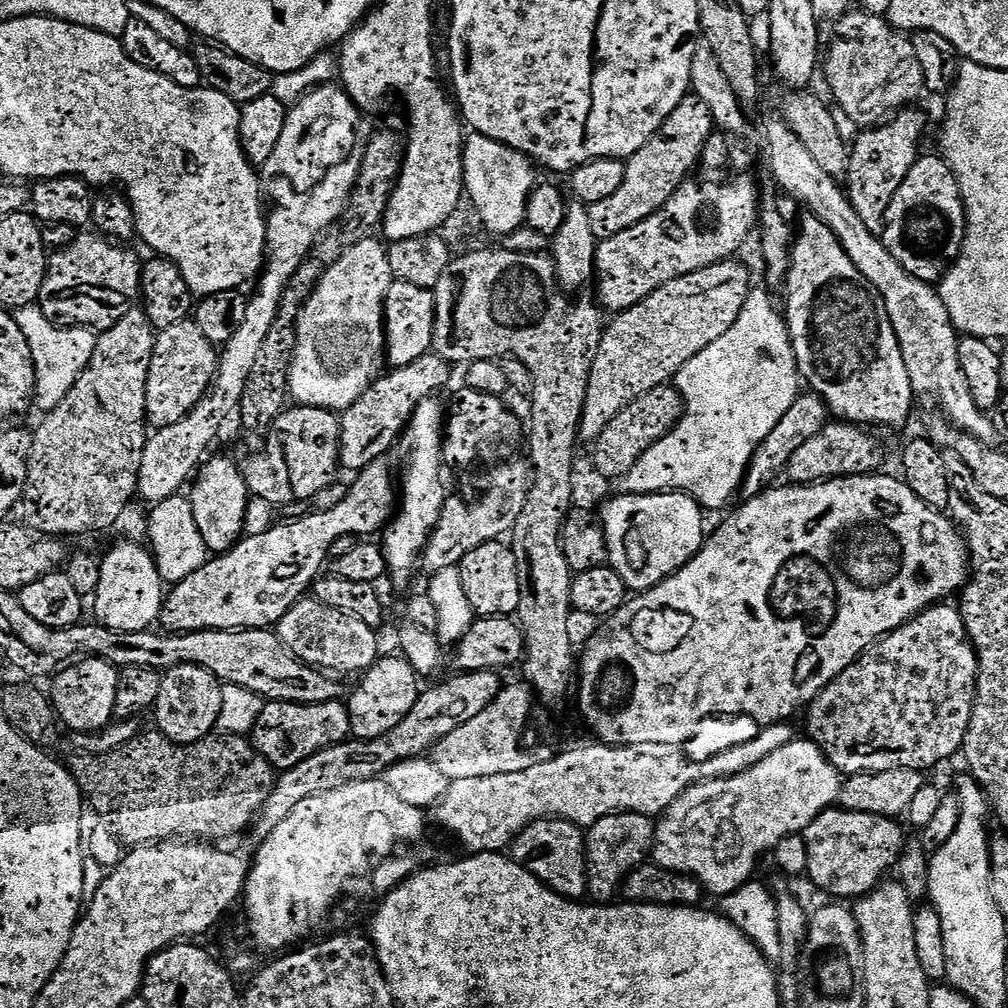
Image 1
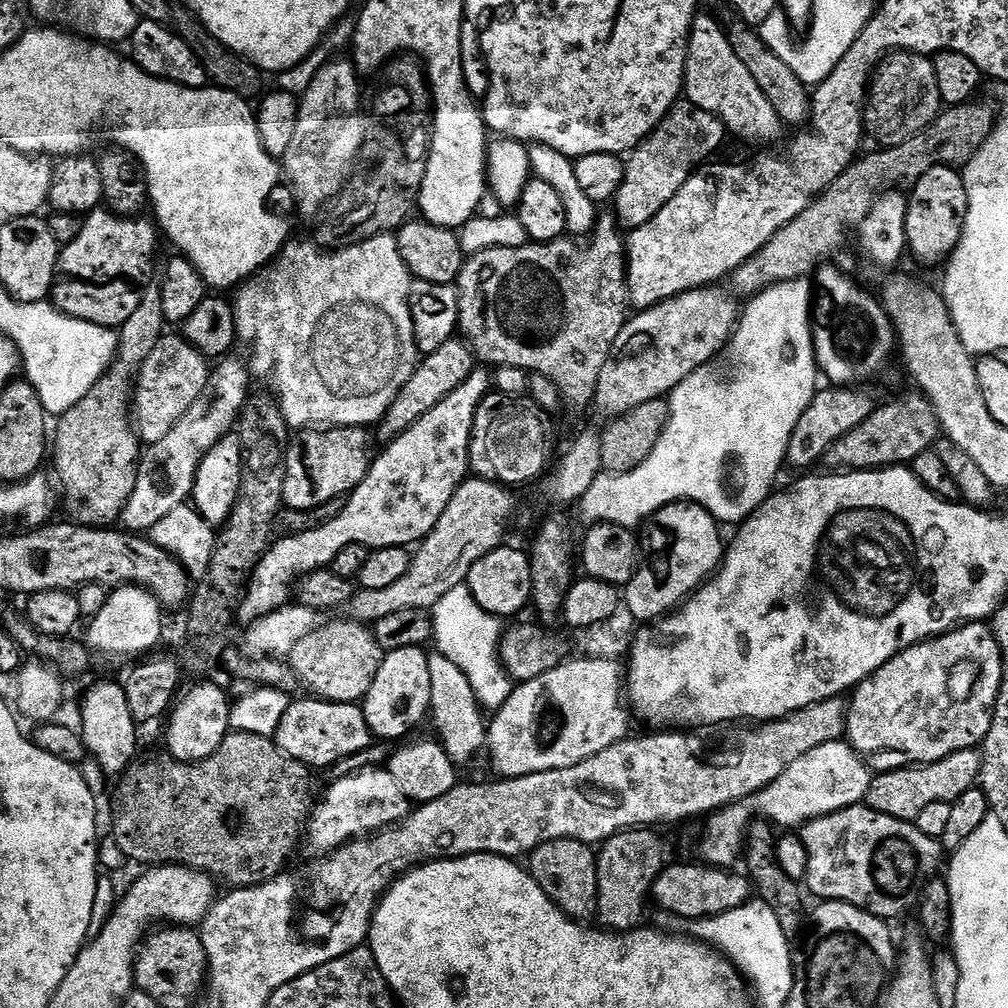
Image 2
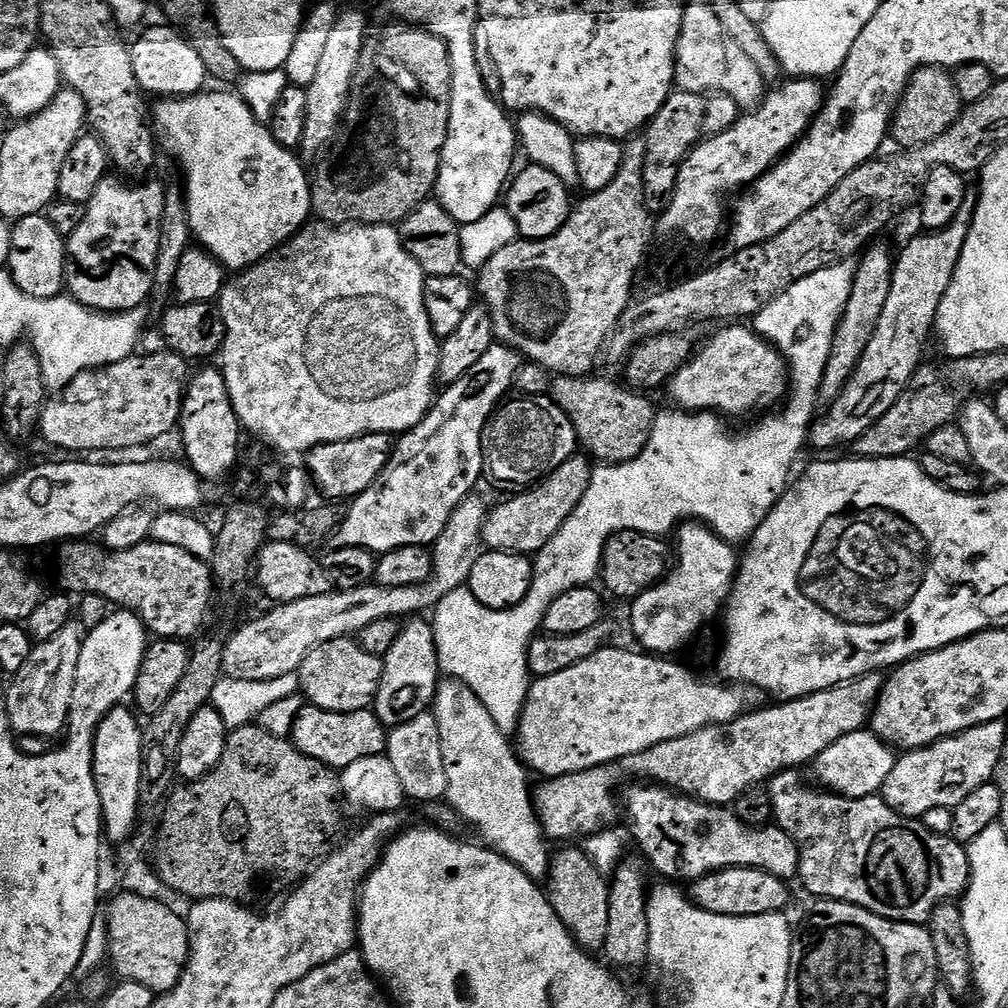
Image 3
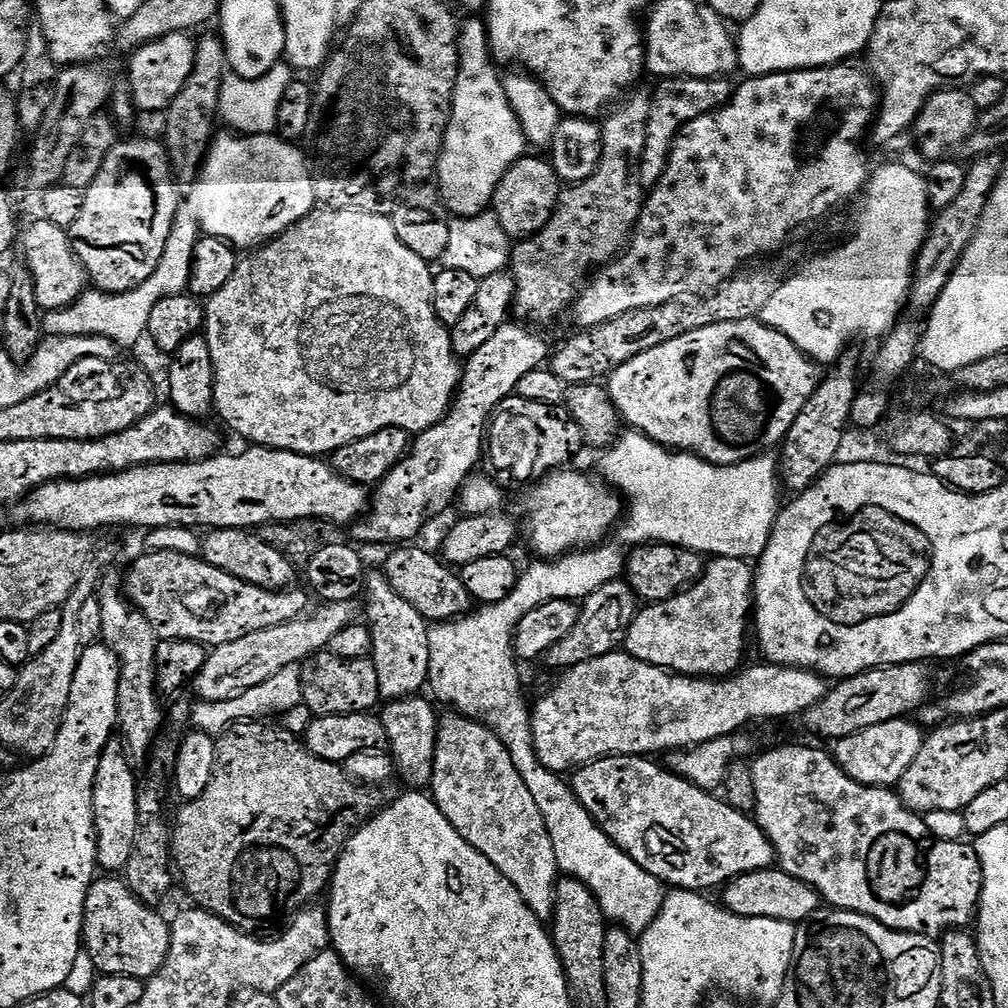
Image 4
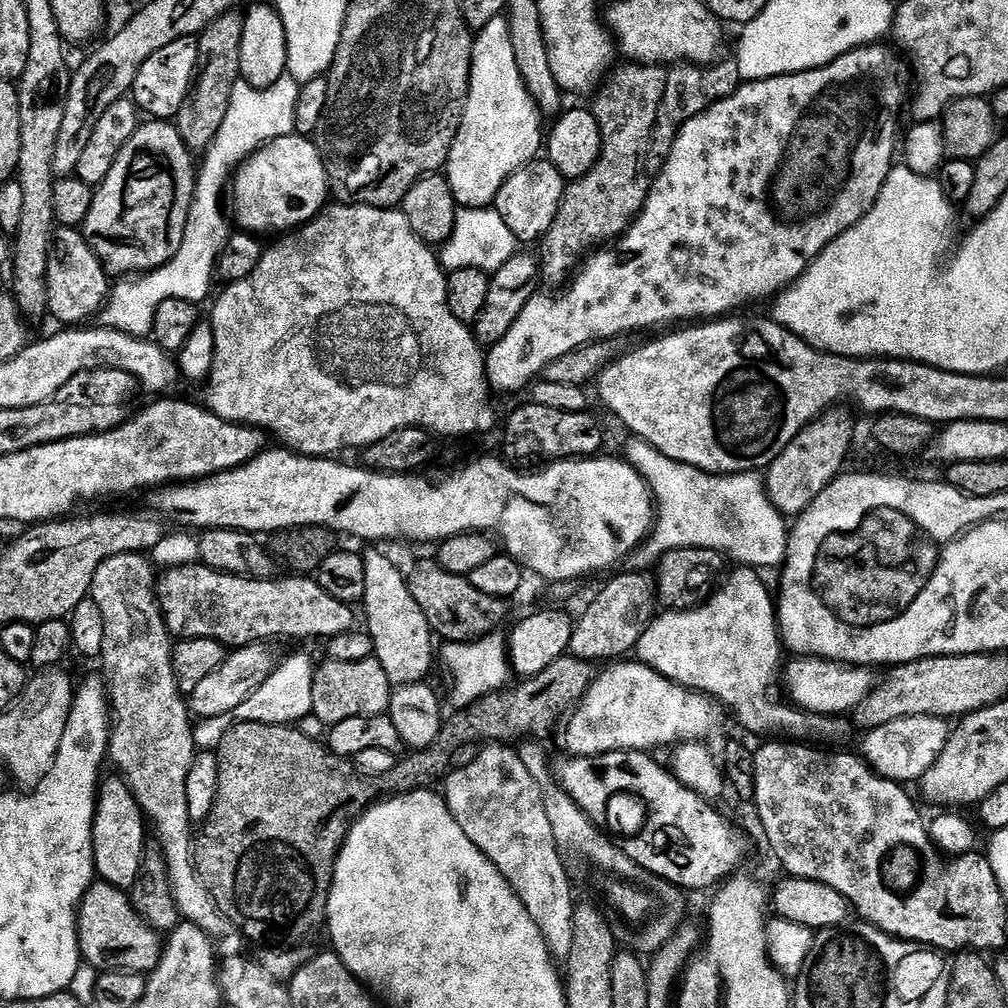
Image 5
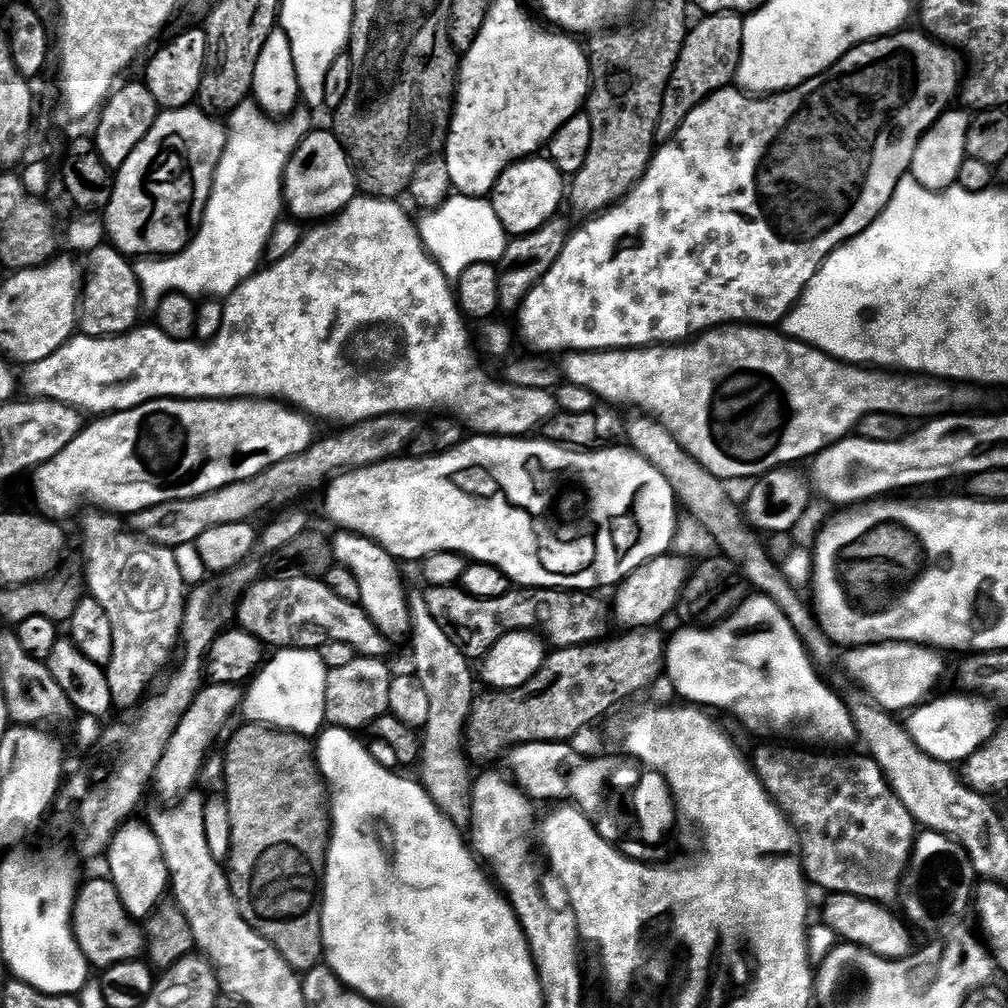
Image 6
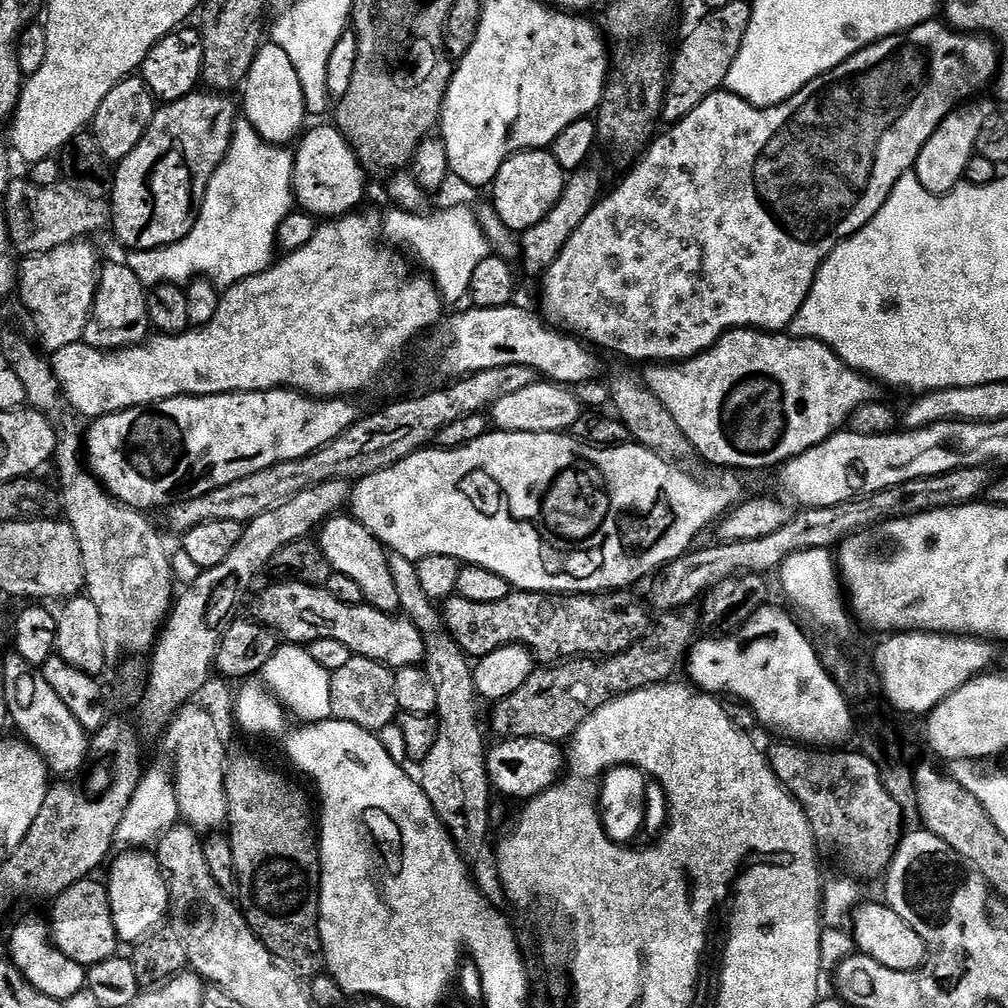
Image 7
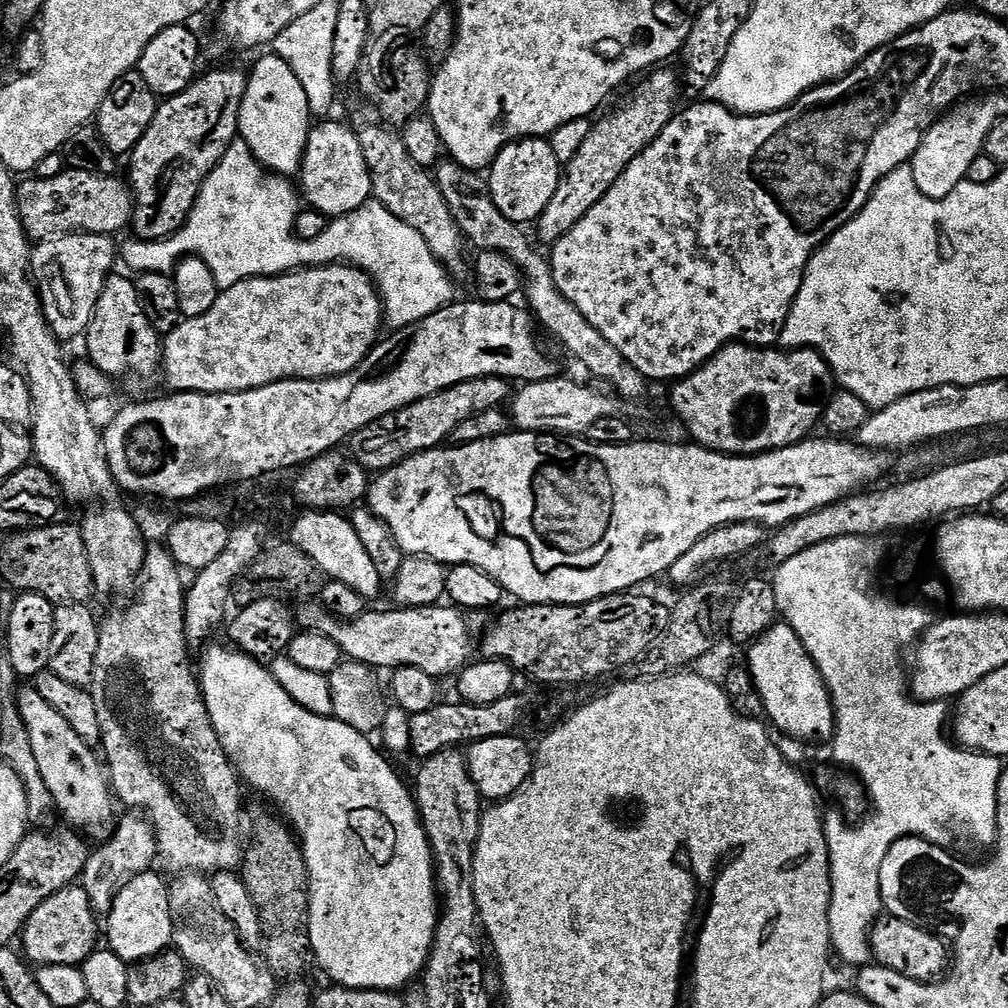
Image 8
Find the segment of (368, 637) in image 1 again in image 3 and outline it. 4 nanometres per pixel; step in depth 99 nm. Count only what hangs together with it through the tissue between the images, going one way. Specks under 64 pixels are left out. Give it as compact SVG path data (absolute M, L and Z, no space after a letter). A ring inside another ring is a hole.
M343 636L322 642L322 646L306 654L298 669L299 691L313 708L327 712L362 712L373 707L383 669L381 657L368 652L359 639Z

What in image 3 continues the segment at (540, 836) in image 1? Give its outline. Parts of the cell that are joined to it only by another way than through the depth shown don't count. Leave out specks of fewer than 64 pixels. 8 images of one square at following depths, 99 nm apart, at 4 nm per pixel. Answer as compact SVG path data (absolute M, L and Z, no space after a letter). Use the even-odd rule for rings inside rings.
M564 846L560 853L551 857L548 865L548 875L546 877L546 895L550 906L554 910L554 914L558 914L558 918L572 933L572 937L576 939L577 944L585 950L603 949L604 939L606 938L606 918L608 917L608 890L609 881L606 879L605 873L596 868L595 862L587 855L584 850L576 846Z

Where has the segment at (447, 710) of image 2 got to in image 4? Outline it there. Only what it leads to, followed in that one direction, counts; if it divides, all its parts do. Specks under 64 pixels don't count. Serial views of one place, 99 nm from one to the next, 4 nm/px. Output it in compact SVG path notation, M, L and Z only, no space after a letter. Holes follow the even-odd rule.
M451 715L439 721L430 795L462 838L510 878L532 911L541 918L551 917L561 871L539 802L530 794L508 747L491 728L466 716Z

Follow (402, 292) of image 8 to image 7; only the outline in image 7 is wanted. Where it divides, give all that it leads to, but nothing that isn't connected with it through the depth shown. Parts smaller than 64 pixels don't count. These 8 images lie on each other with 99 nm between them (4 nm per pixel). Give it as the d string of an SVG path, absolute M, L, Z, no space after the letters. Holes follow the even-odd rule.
M237 119L232 144L208 180L208 189L204 192L204 201L201 204L199 201L190 234L164 248L129 251L127 263L138 266L148 282L184 286L204 277L220 290L271 268L278 256L276 235L291 214L292 204L294 208L294 156L288 151L287 147L266 143L250 121ZM454 206L446 210L442 210L432 216L431 214L415 214L412 212L406 212L399 208L392 208L388 214L382 220L382 234L383 237L391 245L406 244L412 246L419 258L424 262L425 266L432 270L430 273L433 281L438 289L440 289L440 295L445 303L451 304L467 297L469 290L471 289L473 272L478 268L478 264L485 260L485 258L491 255L491 244L488 239L485 238L485 234L481 229L480 223L476 220L475 211L469 209L466 206Z

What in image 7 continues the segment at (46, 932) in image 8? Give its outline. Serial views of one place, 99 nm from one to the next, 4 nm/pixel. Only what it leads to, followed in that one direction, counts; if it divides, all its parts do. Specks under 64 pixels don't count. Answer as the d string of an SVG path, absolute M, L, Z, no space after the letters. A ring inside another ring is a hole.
M96 878L79 880L58 897L55 897L50 919L50 940L58 951L79 964L91 966L98 962L106 962L117 955L122 941L116 932L114 918L108 901L108 889Z

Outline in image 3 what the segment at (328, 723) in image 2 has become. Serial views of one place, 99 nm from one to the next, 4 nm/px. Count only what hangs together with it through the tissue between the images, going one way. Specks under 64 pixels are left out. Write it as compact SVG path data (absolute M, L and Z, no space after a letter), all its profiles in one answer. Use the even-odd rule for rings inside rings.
M306 706L298 714L298 718L294 722L290 739L299 752L314 758L317 764L326 764L333 770L346 769L350 766L350 762L358 762L358 758L385 755L388 746L388 732L385 725L381 724L375 711L372 710L362 712L327 712L321 708Z

